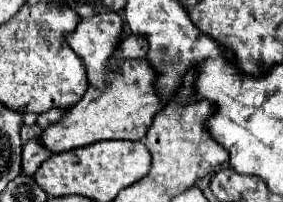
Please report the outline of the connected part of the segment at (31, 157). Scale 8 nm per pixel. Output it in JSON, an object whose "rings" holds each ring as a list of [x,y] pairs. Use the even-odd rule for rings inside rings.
{"rings":[[[32,139],[24,145],[24,151],[22,151],[22,173],[24,175],[34,175],[36,169],[40,167],[40,163],[44,159],[48,159],[52,153],[48,149],[44,149],[38,139]]]}

